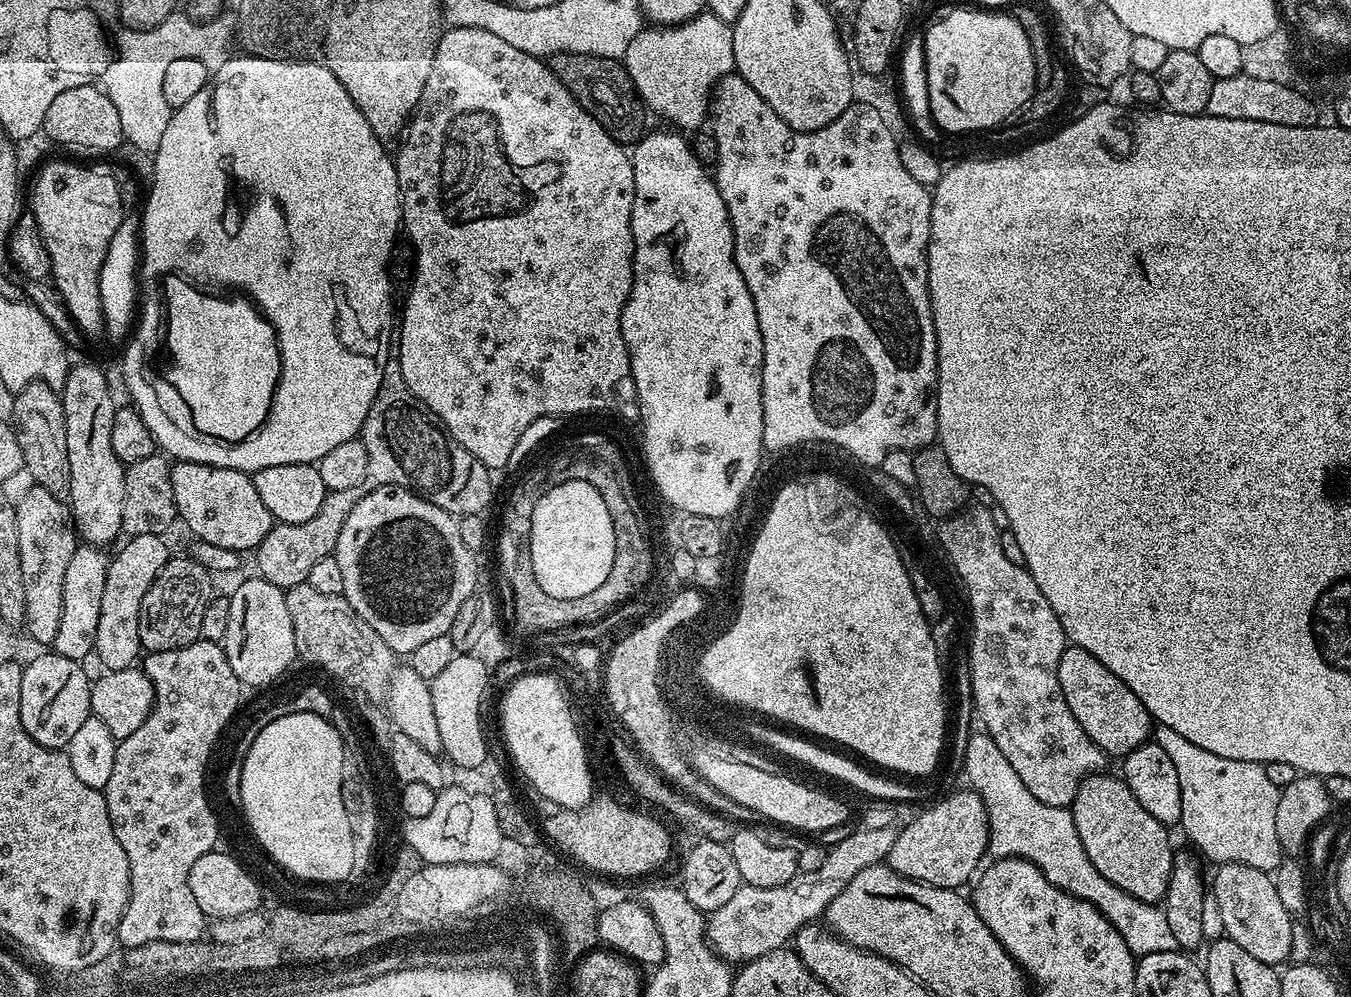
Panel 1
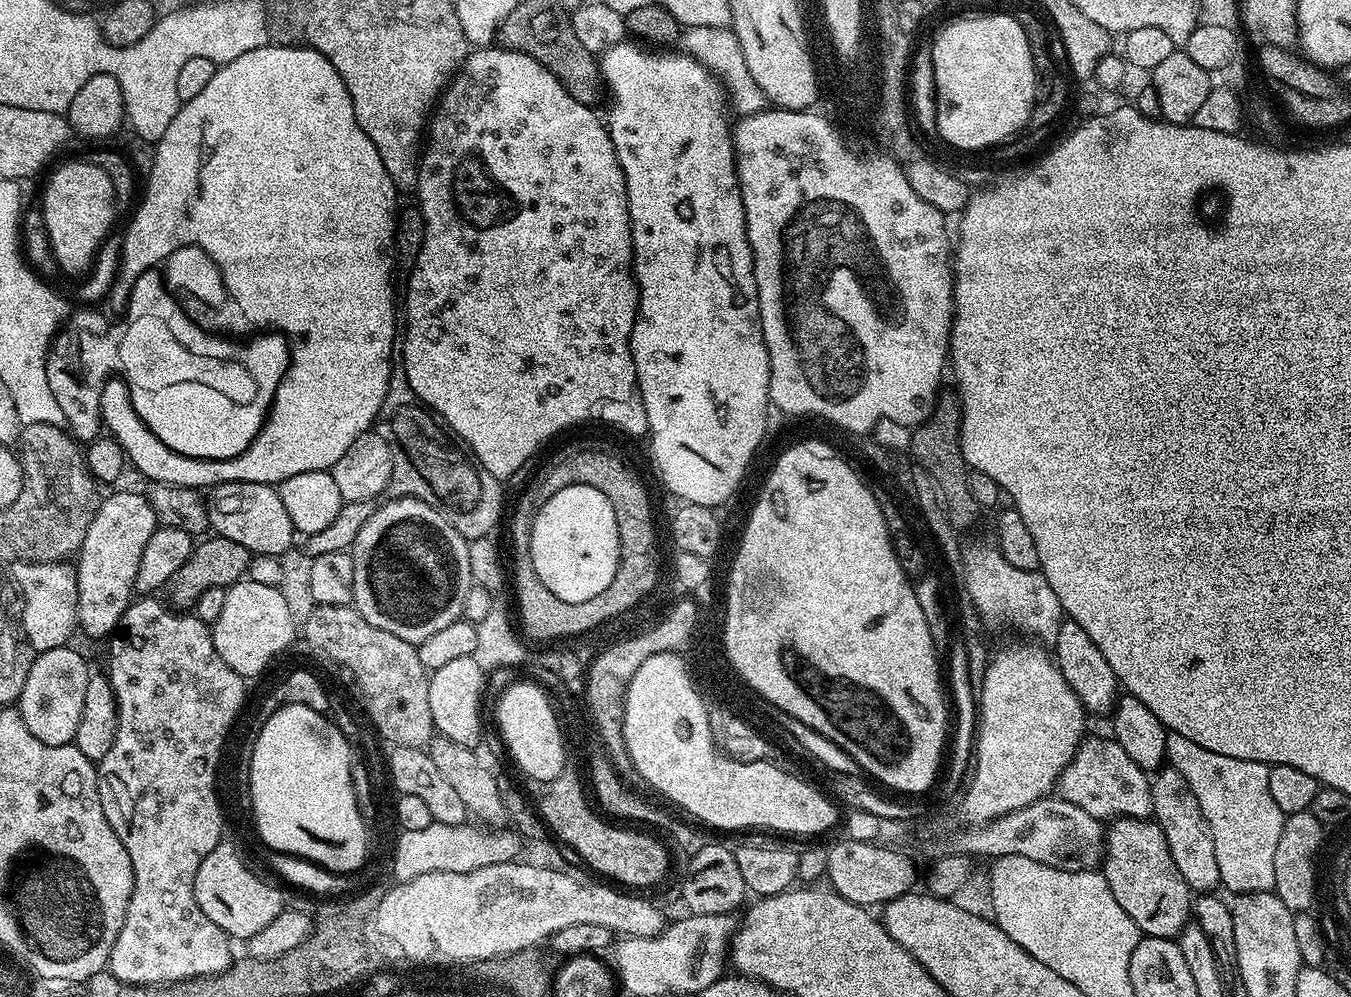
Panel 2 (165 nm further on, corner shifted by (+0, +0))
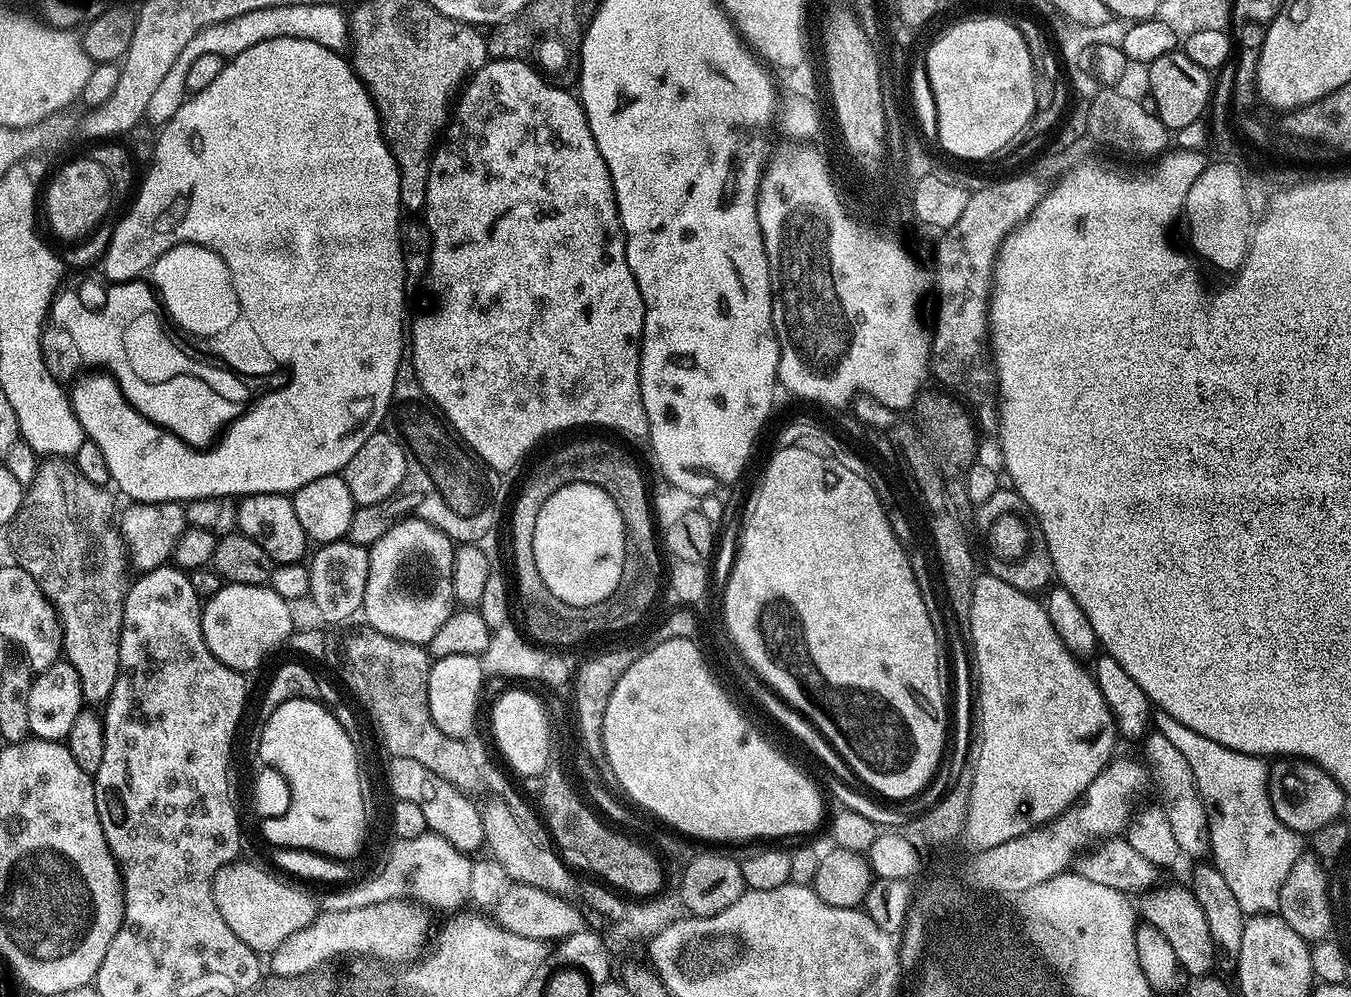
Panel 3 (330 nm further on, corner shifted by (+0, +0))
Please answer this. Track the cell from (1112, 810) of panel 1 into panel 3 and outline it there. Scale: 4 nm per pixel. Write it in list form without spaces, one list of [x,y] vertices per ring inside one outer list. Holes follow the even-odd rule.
[[[1153,890],[1145,892],[1139,897],[1138,912],[1142,917],[1143,923],[1152,924],[1154,930],[1158,930],[1158,934],[1162,934],[1162,938],[1166,938],[1166,942],[1170,942],[1170,947],[1174,950],[1174,958],[1180,963],[1181,969],[1192,978],[1207,976],[1213,971],[1212,968],[1216,964],[1216,956],[1218,957],[1218,949],[1214,938],[1210,938],[1210,925],[1206,922],[1206,914],[1202,914],[1202,906],[1198,906],[1196,895],[1190,890],[1184,892],[1160,892],[1161,890]]]

